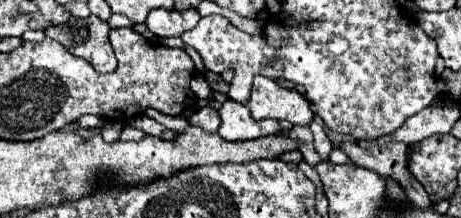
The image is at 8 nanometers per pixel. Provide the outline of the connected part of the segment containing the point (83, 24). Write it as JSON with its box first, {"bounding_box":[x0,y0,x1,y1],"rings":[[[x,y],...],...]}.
{"bounding_box":[45,16,117,74],"rings":[[[71,16],[65,26],[47,28],[45,36],[63,44],[73,56],[93,64],[93,68],[101,74],[113,72],[117,68],[117,60],[109,42],[109,24],[101,22],[97,16]]]}

